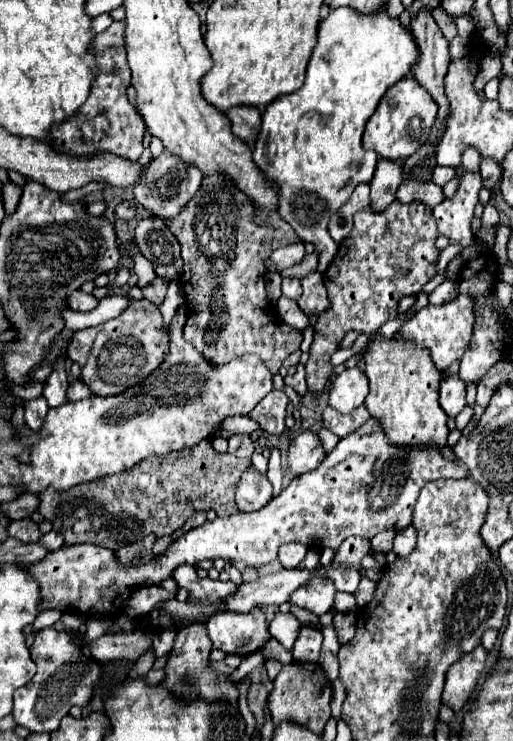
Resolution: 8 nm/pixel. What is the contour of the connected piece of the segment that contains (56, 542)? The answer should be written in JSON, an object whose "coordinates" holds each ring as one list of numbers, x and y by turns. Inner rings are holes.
{"coordinates":[[50,531,50,533,46,533,46,535,42,535,40,537,40,541,38,541,42,547,48,547,48,551,54,551,54,549,60,549,62,545,64,545,64,541,62,541,62,537,56,533,56,531]]}

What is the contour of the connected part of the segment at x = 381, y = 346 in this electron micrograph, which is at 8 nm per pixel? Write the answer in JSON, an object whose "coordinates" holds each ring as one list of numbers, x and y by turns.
{"coordinates":[[376,337,368,347,366,355,366,377,370,381,370,393,364,401,366,409,374,419,380,421,380,427,388,441,396,447,414,447,414,449,438,449,444,459,456,461,454,451,446,445,448,439,448,417,444,415,438,403,438,385,442,373,434,367,428,349,414,343,404,343,396,337,380,339]]}

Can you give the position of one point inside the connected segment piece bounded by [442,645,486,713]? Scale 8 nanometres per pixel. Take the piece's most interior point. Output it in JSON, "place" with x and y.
{"place":[462,677]}

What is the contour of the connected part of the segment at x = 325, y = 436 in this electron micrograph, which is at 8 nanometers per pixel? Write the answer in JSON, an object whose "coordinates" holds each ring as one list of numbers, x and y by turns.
{"coordinates":[[322,428,319,431,318,436,323,444,323,448,326,453,332,451,332,449,334,449,334,447,337,445,338,441,340,440,339,437,337,437,331,431,325,428]]}

